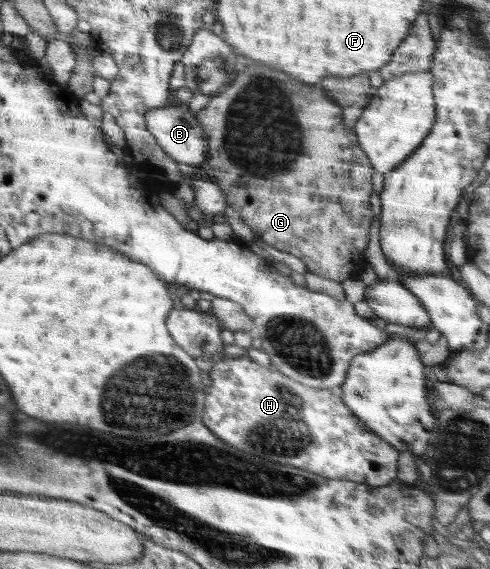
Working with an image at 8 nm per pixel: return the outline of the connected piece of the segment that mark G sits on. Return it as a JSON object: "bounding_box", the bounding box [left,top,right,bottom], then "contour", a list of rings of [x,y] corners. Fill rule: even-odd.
{"bounding_box":[196,64,374,283],"contour":[[[251,64],[247,68],[237,71],[235,80],[226,87],[225,92],[220,92],[207,106],[196,113],[197,121],[205,129],[207,137],[207,160],[204,167],[210,177],[216,182],[225,195],[227,206],[231,206],[239,212],[243,221],[249,225],[255,233],[255,239],[259,239],[265,244],[299,257],[306,265],[306,271],[315,273],[321,277],[342,283],[347,278],[359,278],[369,266],[364,258],[364,252],[369,241],[370,225],[374,214],[371,211],[369,196],[372,193],[372,176],[374,173],[372,164],[367,155],[359,147],[355,131],[348,129],[343,124],[343,109],[339,101],[334,101],[331,97],[325,96],[325,92],[313,84],[305,84],[297,78],[285,76],[283,72],[275,72],[269,66],[261,64]],[[261,70],[269,70],[269,76],[279,76],[279,78],[261,78]]]}

